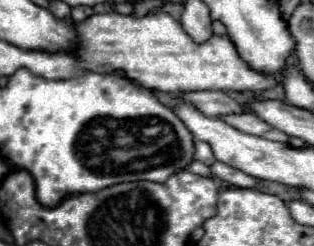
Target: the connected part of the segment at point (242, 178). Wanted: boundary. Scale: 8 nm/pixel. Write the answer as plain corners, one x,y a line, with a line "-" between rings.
215,162
211,166
213,174
219,178
219,180
225,180
229,182
231,186
237,186
237,188
255,188
257,186
257,178
233,168
233,166
227,166
223,162

